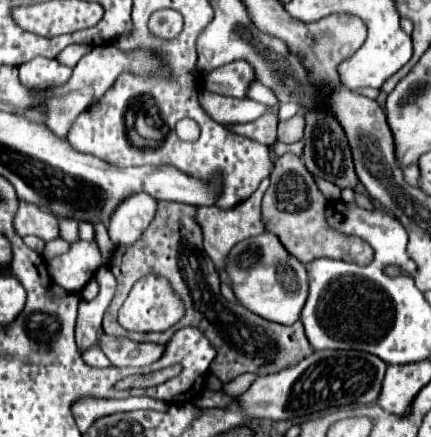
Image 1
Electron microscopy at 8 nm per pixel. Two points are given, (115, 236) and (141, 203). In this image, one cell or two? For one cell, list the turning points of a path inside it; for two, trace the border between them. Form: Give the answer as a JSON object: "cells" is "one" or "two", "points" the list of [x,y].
{"cells":"one","points":[[117,231]]}

